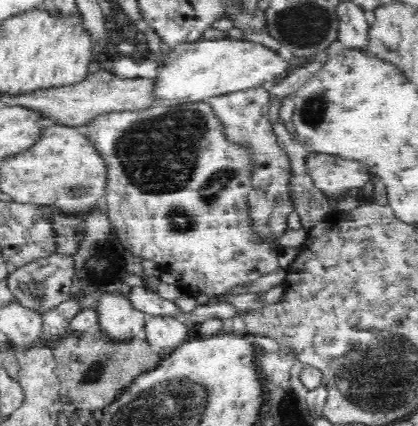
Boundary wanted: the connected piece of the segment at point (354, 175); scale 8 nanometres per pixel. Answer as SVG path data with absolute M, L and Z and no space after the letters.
M310 151L306 165L315 187L334 200L357 191L369 181L369 169L364 163L346 160L341 156Z

